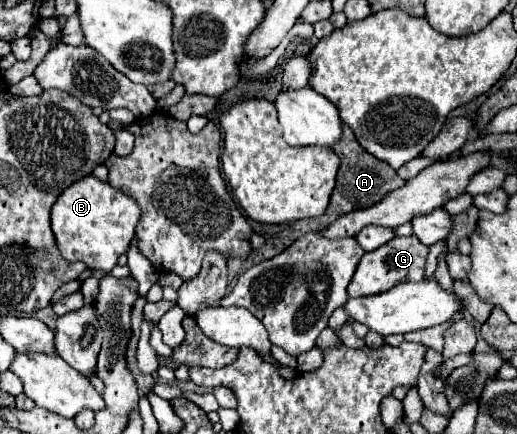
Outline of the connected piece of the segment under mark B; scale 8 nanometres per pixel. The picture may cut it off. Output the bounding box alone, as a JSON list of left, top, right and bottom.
[50,176,138,272]

